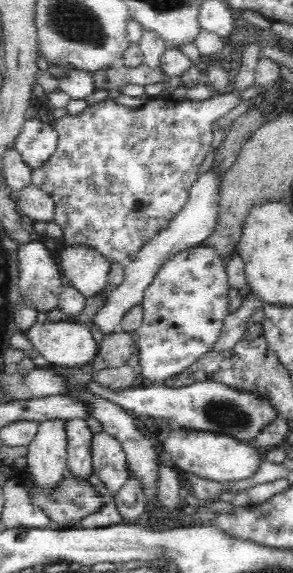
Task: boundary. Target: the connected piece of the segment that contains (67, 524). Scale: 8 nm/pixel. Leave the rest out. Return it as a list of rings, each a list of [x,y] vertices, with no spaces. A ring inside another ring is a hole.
[[[16,470],[16,475],[19,477],[19,484],[25,488],[27,496],[29,496],[29,502],[45,512],[49,519],[51,519],[53,526],[58,529],[78,528],[79,522],[84,517],[100,510],[105,505],[103,496],[95,491],[89,480],[80,481],[78,477],[75,477],[70,472],[67,472],[59,483],[55,483],[55,487],[51,491],[48,491],[46,487],[45,489],[36,487],[34,479],[30,477],[30,473],[26,470]]]

